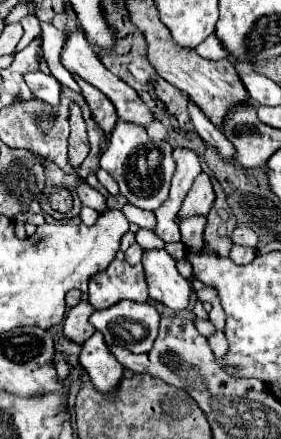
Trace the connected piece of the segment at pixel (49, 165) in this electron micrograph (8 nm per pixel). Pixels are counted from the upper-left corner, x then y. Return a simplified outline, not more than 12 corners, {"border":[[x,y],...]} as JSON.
{"border":[[44,159],[48,199],[50,187],[70,187],[76,175],[66,175],[54,161]]}

